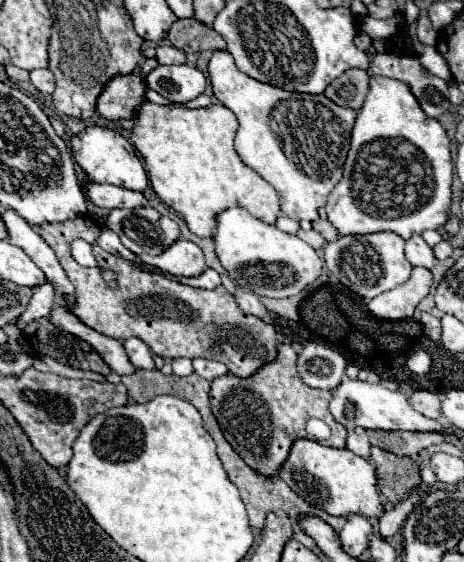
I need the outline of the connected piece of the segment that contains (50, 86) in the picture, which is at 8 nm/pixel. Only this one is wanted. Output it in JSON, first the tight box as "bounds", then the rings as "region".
{"bounds":[31,69,55,93],"region":[[[35,69],[31,71],[31,83],[41,91],[41,93],[53,93],[55,91],[55,81],[53,73],[49,69]]]}

